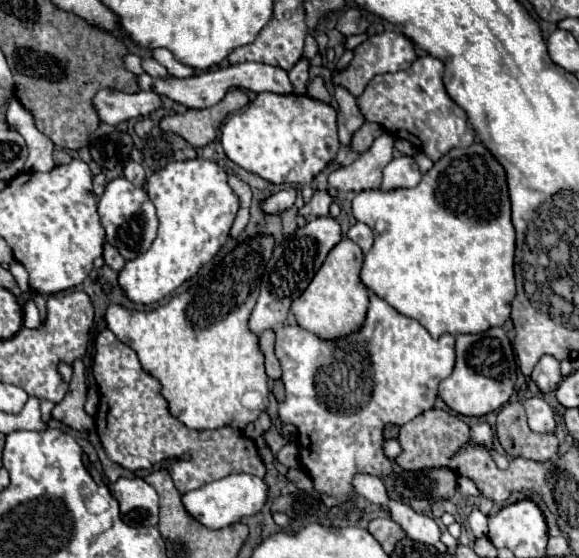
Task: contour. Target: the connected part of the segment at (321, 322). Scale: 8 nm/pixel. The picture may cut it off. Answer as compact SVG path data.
M342 239L342 243L338 243L338 247L330 251L318 275L314 275L306 291L292 303L292 313L302 329L314 333L320 339L330 341L346 337L364 325L368 309L368 287L360 279L362 257L364 255L360 247L350 239Z

